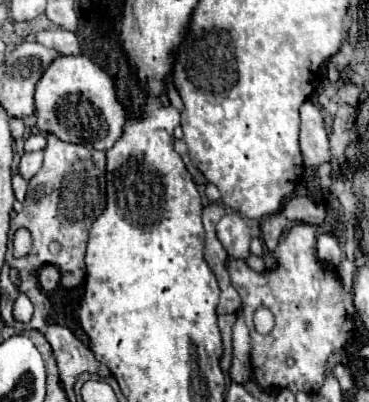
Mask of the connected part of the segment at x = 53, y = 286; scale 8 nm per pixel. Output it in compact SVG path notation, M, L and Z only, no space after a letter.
M45 266L39 272L39 284L45 294L55 294L59 290L59 270L53 270L53 266Z

